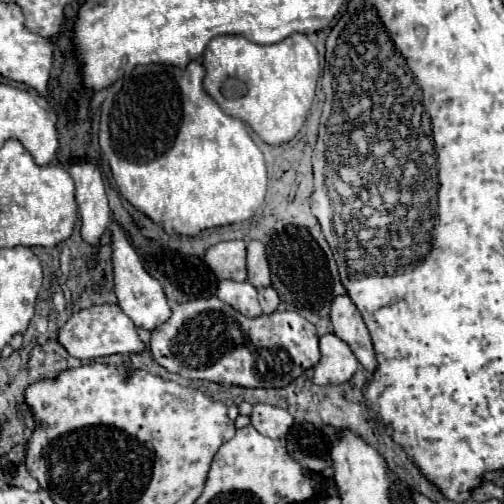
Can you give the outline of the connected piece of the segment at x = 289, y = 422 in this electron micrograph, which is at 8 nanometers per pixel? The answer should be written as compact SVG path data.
M256 403L252 407L252 425L266 437L272 437L272 439L284 439L290 431L290 427L296 423L294 417L280 409L280 407L272 407L272 405L260 405Z

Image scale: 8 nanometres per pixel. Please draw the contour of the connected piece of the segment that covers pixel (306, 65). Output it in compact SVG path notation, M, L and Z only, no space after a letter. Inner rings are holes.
M294 33L294 35L286 37L280 45L256 45L256 43L250 43L242 35L220 35L208 43L208 47L202 55L202 65L206 69L206 77L204 77L206 93L220 105L220 109L226 115L238 117L244 123L248 123L252 127L252 131L264 143L268 143L268 145L288 143L302 129L304 119L306 119L308 109L314 99L316 81L320 75L318 51L306 39L306 35Z

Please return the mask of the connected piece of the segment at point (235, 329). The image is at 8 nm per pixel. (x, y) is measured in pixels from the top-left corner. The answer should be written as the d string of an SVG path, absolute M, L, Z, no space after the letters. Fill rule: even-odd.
M218 297L196 299L180 303L172 309L172 317L152 331L150 351L154 359L172 373L186 379L206 379L220 385L242 385L242 387L286 387L302 371L314 367L320 361L318 335L310 321L296 311L276 311L272 315L260 315L256 319L244 317Z

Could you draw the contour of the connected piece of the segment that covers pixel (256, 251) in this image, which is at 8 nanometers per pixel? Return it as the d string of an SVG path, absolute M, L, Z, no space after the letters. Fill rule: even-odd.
M260 241L248 243L248 281L256 289L264 289L264 287L272 285L270 267L266 261L266 249Z

